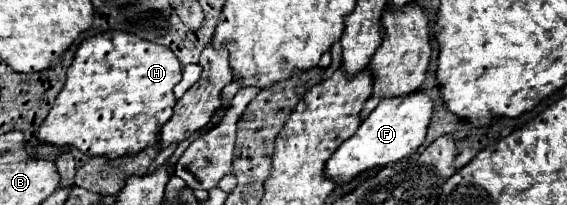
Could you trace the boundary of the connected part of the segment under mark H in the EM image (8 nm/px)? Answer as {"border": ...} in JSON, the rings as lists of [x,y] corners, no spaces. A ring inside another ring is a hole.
{"border":[[[108,30],[104,34],[84,40],[76,52],[72,66],[68,68],[68,78],[58,94],[50,114],[40,124],[38,140],[40,144],[52,146],[74,146],[86,156],[102,156],[114,160],[126,154],[138,154],[148,146],[156,146],[160,128],[172,118],[176,104],[172,88],[182,80],[182,64],[172,50],[142,40],[136,34]]]}

